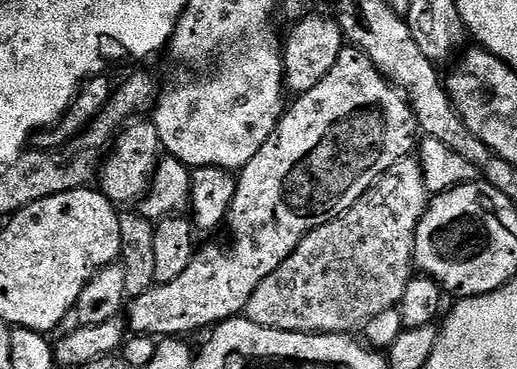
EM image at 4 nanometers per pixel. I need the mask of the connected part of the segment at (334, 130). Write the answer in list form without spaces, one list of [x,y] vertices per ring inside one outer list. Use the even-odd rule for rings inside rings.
[[[345,47],[338,55],[338,63],[332,68],[330,75],[326,75],[326,79],[322,79],[322,83],[318,83],[318,87],[299,94],[293,101],[296,102],[293,105],[291,102],[285,108],[284,116],[281,117],[276,130],[270,135],[270,139],[266,139],[266,143],[262,143],[262,151],[258,151],[258,155],[254,155],[254,159],[250,159],[250,163],[246,163],[243,169],[239,170],[236,190],[234,191],[234,203],[230,207],[226,222],[226,229],[232,232],[232,242],[229,243],[228,249],[223,249],[220,245],[208,245],[205,249],[203,246],[192,258],[190,267],[186,267],[186,271],[182,271],[182,275],[178,275],[178,279],[174,279],[165,285],[155,284],[150,291],[131,298],[126,305],[126,325],[133,334],[146,333],[155,335],[160,339],[167,339],[177,335],[188,335],[184,333],[192,333],[195,329],[205,328],[204,330],[207,330],[209,327],[219,325],[222,321],[241,316],[244,308],[250,303],[250,299],[256,296],[260,284],[271,273],[278,271],[278,267],[282,267],[282,263],[286,263],[288,256],[298,247],[298,243],[302,243],[305,235],[334,219],[338,219],[346,211],[350,211],[350,207],[354,207],[354,203],[358,203],[358,199],[362,199],[365,191],[371,189],[387,173],[390,167],[394,167],[394,163],[398,163],[398,159],[409,156],[417,144],[418,126],[416,116],[408,103],[407,97],[391,81],[387,81],[378,72],[372,60],[361,49]]]

